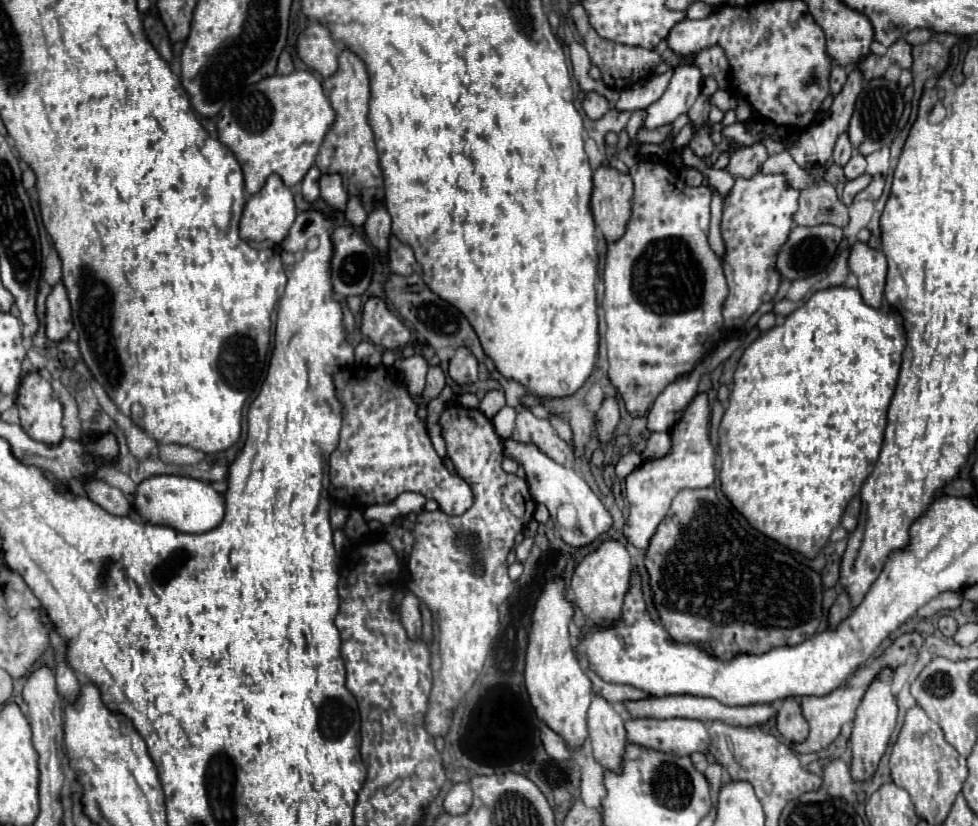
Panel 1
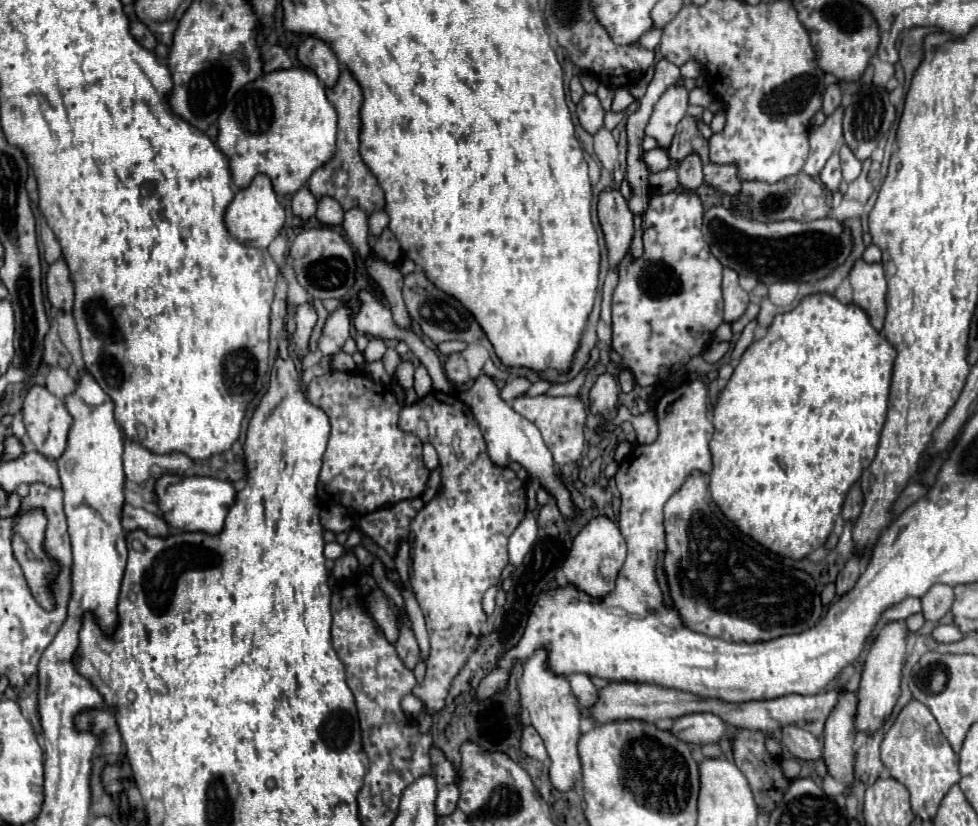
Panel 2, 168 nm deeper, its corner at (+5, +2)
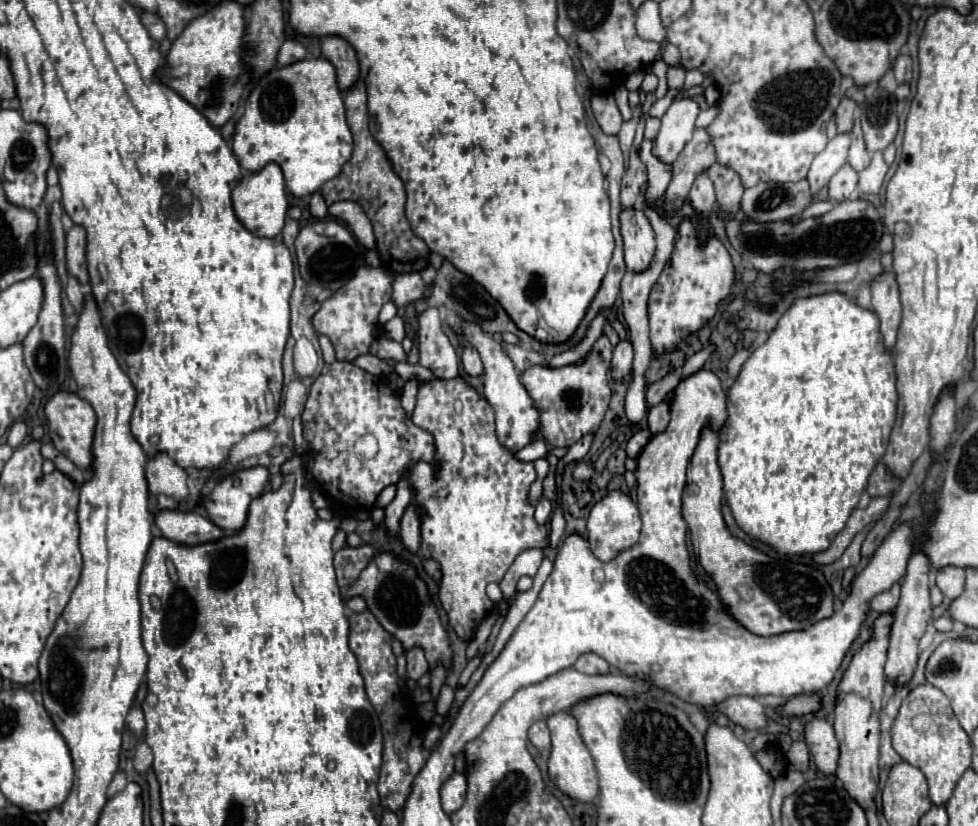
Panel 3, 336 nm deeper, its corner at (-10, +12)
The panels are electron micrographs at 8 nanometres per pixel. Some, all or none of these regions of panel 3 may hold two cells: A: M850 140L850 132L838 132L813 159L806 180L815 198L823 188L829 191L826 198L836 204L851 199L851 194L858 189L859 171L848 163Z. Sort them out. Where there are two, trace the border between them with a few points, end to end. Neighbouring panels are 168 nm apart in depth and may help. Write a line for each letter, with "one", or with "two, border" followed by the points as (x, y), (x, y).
A: two, border (847, 163), (829, 179), (826, 188)

